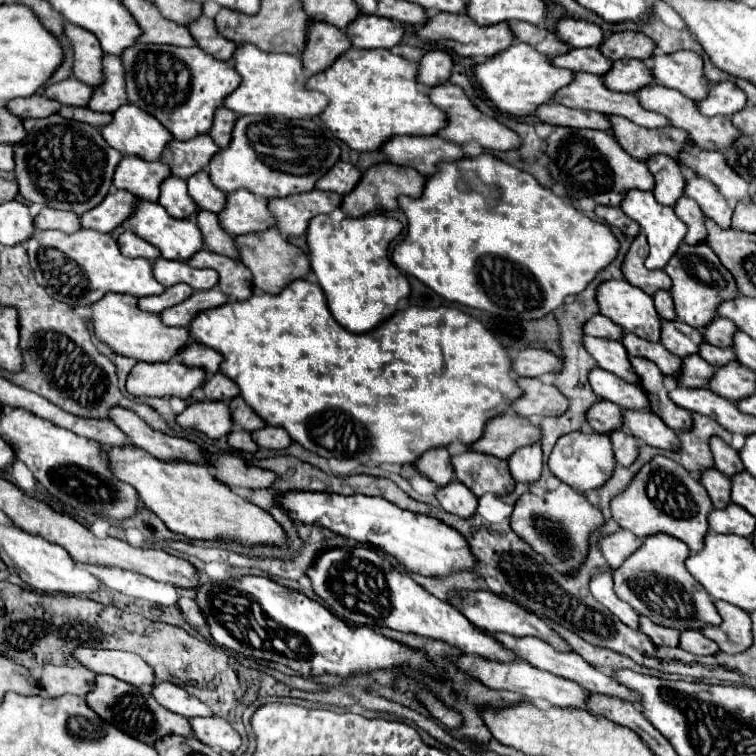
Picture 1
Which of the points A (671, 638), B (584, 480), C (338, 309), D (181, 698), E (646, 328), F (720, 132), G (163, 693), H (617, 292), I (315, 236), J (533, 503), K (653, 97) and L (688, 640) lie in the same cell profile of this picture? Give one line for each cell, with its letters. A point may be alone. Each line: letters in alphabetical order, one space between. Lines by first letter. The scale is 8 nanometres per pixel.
A
B
C I
D G
E H
F K
J
L

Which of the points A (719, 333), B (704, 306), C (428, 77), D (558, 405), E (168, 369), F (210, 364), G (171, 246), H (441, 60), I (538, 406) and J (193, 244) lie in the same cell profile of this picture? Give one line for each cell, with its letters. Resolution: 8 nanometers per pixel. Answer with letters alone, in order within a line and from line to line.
A
B
C H
D I
E
F
G J

